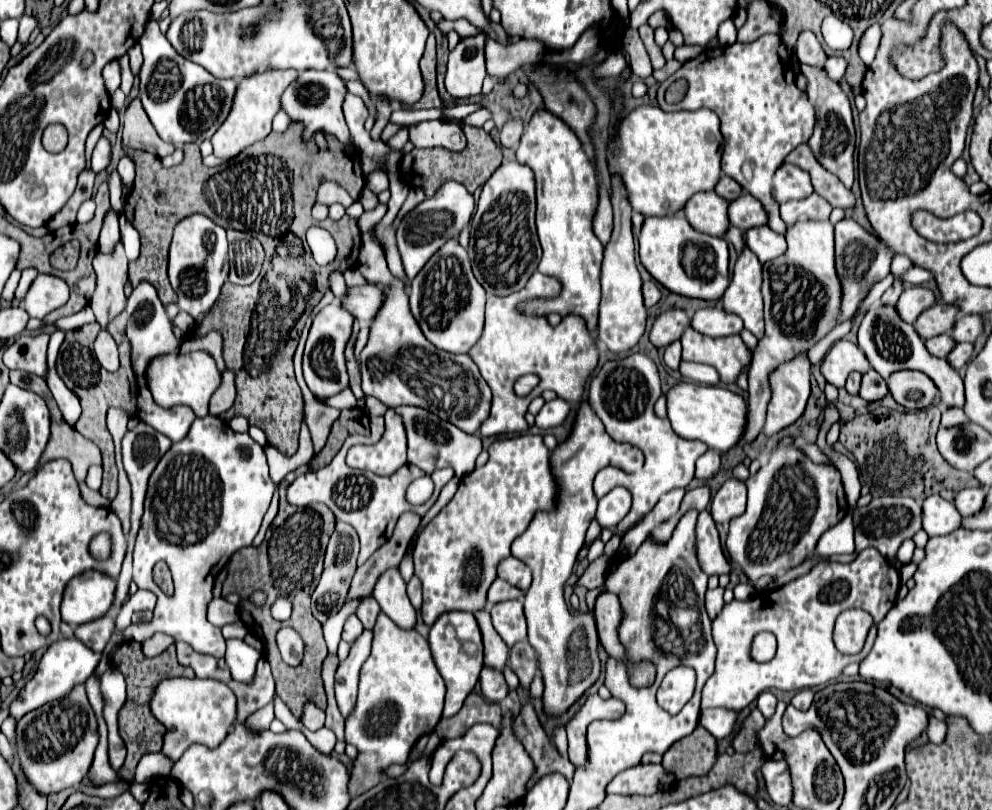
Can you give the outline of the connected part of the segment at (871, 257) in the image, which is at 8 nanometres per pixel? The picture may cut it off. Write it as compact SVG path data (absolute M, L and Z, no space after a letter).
M844 218L834 226L834 242L836 242L836 254L834 254L836 274L838 274L838 280L840 280L840 286L842 286L842 304L840 304L838 320L846 322L846 320L856 316L858 306L866 298L868 290L876 282L886 278L886 274L890 270L890 258L892 258L894 252L890 248L886 248L886 244L882 240L868 234L852 218Z

